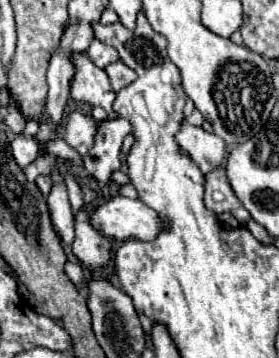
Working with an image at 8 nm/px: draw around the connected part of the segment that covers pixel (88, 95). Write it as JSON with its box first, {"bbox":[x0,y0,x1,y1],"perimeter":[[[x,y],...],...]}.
{"bbox":[71,55,120,119],"perimeter":[[[77,55],[77,59],[73,61],[77,63],[77,75],[73,77],[71,97],[75,101],[83,101],[93,107],[103,107],[109,119],[119,117],[120,115],[112,109],[115,91],[111,89],[105,71],[93,65],[87,55]]]}

